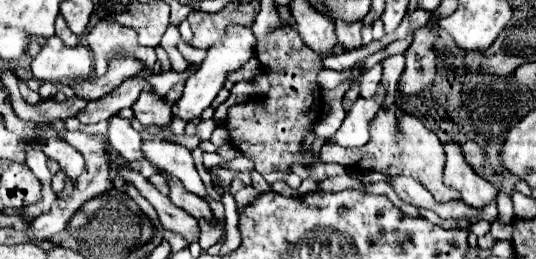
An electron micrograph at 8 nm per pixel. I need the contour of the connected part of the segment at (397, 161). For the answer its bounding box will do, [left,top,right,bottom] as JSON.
[352,104,460,200]

